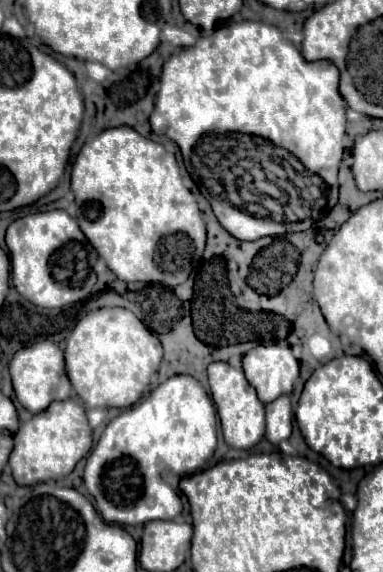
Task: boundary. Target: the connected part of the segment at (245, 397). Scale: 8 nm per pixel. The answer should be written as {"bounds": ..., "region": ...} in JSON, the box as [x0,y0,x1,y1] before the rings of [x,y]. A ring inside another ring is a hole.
{"bounds":[207,362,265,450],"region":[[[227,362],[209,364],[207,374],[209,374],[211,396],[215,400],[215,406],[221,418],[225,442],[231,448],[239,448],[239,450],[247,450],[255,446],[265,436],[265,404],[257,398],[255,388],[247,382],[243,370],[237,370]]]}

